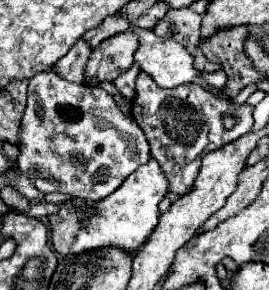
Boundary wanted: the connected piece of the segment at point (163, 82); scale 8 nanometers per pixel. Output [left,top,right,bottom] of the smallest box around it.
[134,30,200,88]

